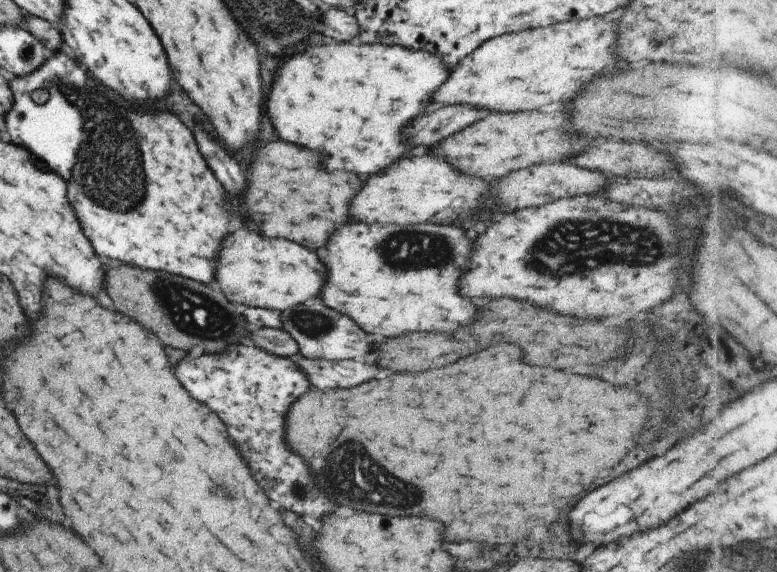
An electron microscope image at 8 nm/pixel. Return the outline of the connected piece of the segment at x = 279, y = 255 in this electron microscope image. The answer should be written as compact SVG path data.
M235 230L225 234L219 244L213 279L230 303L282 311L307 298L318 298L324 272L325 267L319 258L299 244L261 238L247 230Z

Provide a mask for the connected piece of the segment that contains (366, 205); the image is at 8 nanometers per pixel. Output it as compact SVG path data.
M415 156L415 158L399 158L385 170L367 176L361 190L351 198L348 204L347 216L351 222L370 225L414 225L421 223L445 224L445 220L453 220L459 216L471 216L475 210L485 207L482 202L489 186L479 178L469 178L457 174L445 160L433 156Z

